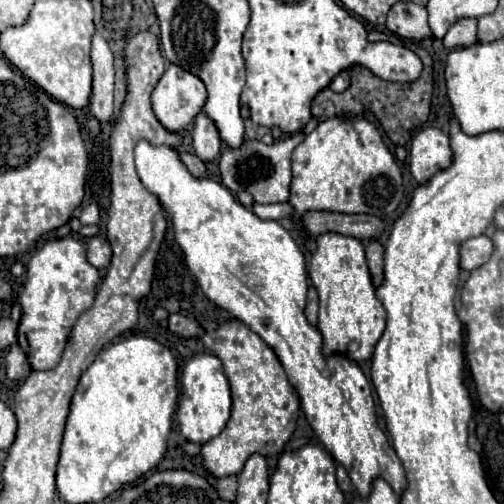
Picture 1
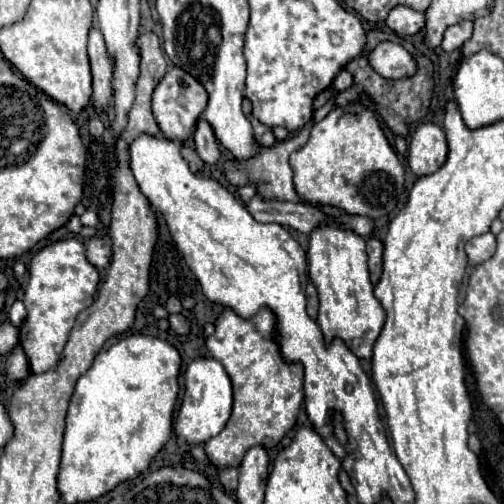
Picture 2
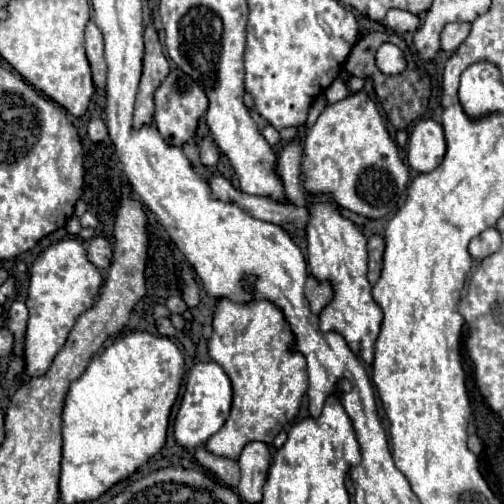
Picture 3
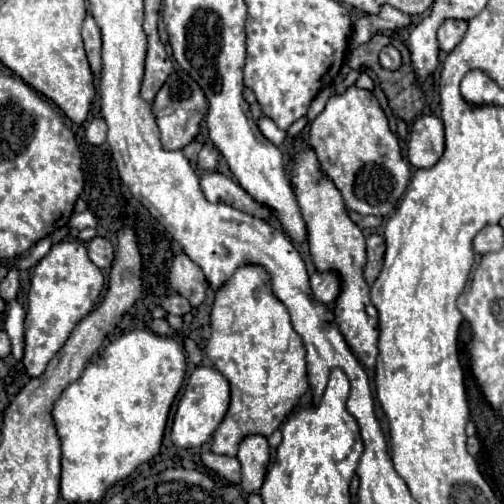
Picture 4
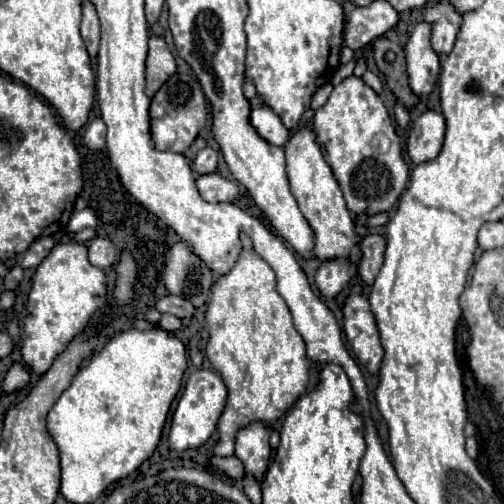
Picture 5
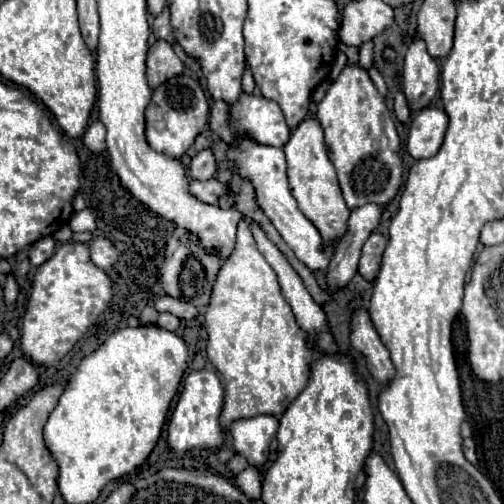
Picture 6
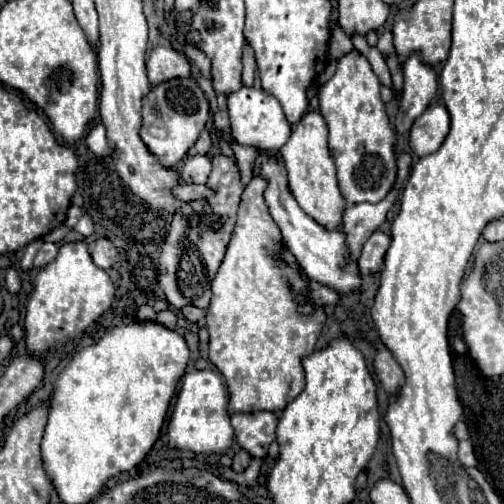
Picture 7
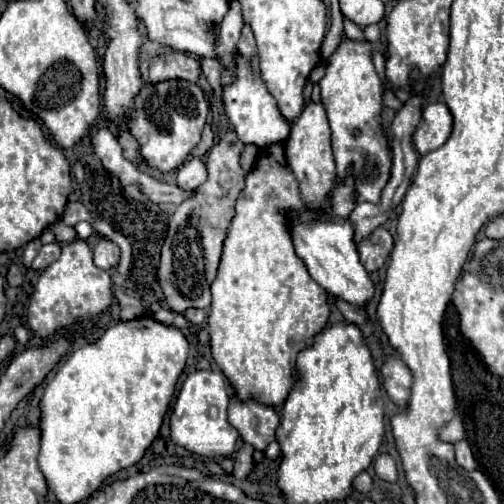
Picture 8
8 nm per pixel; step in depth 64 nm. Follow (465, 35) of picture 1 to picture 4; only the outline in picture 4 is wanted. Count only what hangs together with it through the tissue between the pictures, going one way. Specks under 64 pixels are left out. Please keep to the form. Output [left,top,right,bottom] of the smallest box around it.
[438,20,466,52]

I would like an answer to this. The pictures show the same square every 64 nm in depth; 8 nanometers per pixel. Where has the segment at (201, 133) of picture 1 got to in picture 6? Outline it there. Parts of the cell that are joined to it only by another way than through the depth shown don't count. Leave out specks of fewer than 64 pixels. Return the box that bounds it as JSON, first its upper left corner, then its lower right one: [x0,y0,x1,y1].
[188,150,216,180]

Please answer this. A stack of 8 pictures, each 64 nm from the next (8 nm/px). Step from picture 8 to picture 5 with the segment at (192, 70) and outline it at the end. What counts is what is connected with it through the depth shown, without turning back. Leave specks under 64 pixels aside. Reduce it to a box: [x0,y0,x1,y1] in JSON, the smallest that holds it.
[146,36,176,96]

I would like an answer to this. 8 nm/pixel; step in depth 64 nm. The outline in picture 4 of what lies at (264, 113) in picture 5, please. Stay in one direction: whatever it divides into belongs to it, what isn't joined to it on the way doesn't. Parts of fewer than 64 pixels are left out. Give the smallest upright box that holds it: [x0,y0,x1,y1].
[258,116,286,146]

